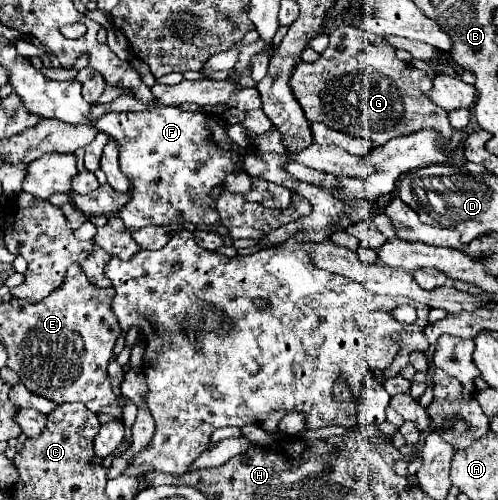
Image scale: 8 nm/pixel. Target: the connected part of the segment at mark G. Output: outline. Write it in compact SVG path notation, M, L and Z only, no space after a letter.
M340 25L330 35L330 43L316 63L298 61L290 87L308 121L364 137L374 145L384 145L394 137L410 135L422 127L434 127L442 135L450 135L452 131L448 113L426 99L426 91L432 87L428 71L400 61L390 43L360 27Z

